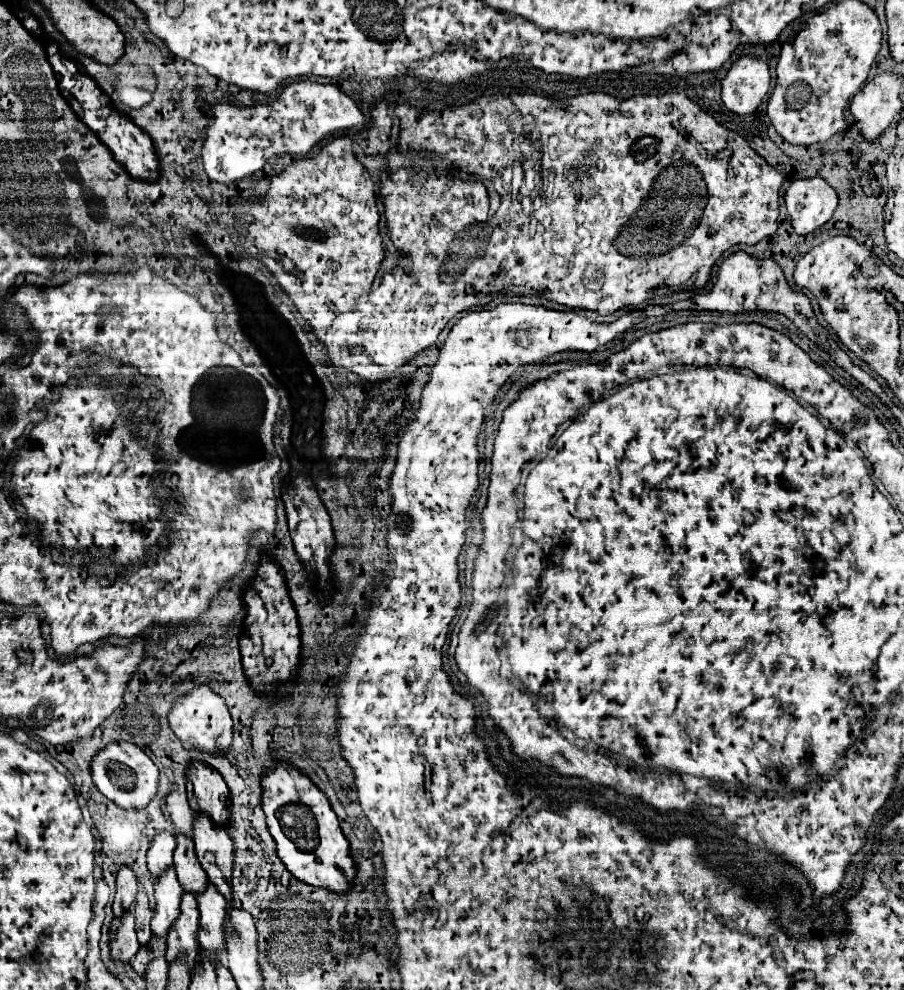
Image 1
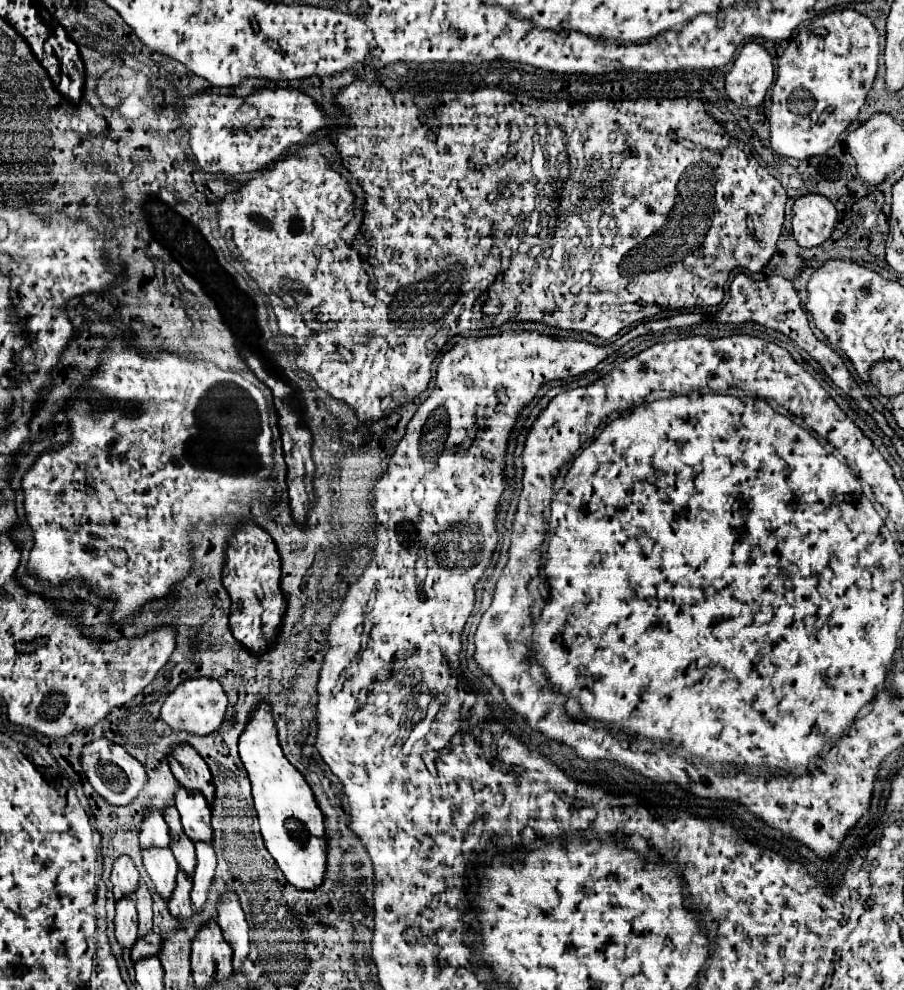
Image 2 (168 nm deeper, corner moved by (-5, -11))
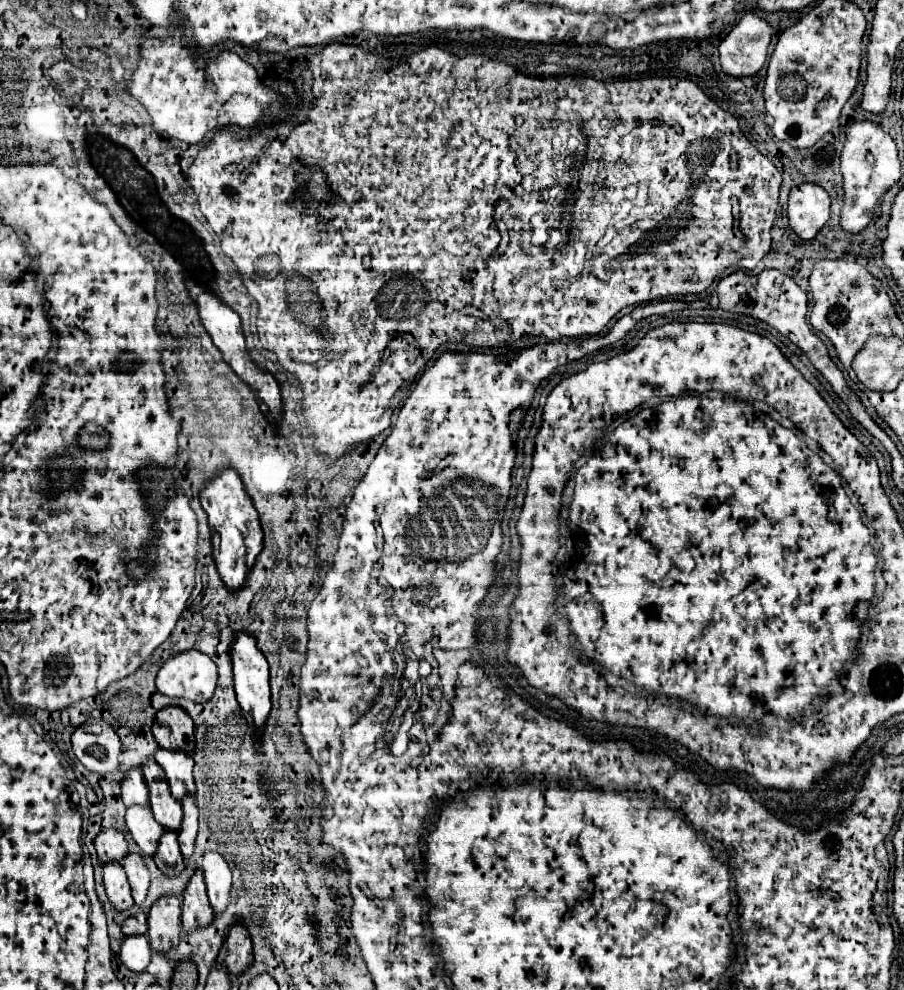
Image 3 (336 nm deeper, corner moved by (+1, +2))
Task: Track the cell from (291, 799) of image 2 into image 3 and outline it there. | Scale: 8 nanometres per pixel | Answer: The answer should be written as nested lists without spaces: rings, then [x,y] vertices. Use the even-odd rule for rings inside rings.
[[[237,632],[233,638],[233,644],[229,648],[231,664],[233,664],[233,684],[235,684],[235,694],[237,702],[243,710],[245,720],[255,728],[261,730],[263,724],[267,722],[269,710],[271,710],[271,692],[269,692],[269,666],[263,656],[263,652],[257,648],[255,638],[249,632]]]

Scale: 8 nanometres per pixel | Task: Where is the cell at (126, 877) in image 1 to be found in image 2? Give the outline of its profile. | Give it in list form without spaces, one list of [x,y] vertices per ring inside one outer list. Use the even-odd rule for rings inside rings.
[[[123,855],[113,863],[111,881],[113,881],[113,895],[117,899],[135,893],[135,889],[139,887],[139,873],[129,857]]]

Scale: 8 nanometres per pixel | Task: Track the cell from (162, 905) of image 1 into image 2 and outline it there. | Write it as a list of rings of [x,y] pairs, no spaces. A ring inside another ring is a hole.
[[[151,849],[143,851],[143,865],[155,885],[157,895],[161,895],[165,901],[171,899],[175,885],[177,885],[177,861],[171,853],[171,849]]]

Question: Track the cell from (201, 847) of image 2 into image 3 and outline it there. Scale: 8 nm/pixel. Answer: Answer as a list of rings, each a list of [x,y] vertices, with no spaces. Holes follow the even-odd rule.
[[[187,794],[181,800],[181,804],[183,804],[183,822],[179,828],[179,844],[185,860],[189,860],[195,848],[195,838],[197,838],[197,804],[191,794]]]

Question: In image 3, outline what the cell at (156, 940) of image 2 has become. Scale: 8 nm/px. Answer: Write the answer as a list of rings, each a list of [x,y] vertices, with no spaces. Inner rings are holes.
[[[137,912],[135,916],[129,916],[123,922],[123,934],[131,936],[131,934],[145,934],[147,932],[147,914],[145,912]]]

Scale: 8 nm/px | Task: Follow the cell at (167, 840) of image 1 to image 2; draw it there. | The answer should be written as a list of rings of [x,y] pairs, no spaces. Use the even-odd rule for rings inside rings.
[[[151,811],[151,815],[145,815],[145,821],[141,825],[141,849],[151,849],[151,847],[169,847],[171,843],[171,835],[169,835],[169,827],[163,819],[163,815],[155,815],[155,811]]]

